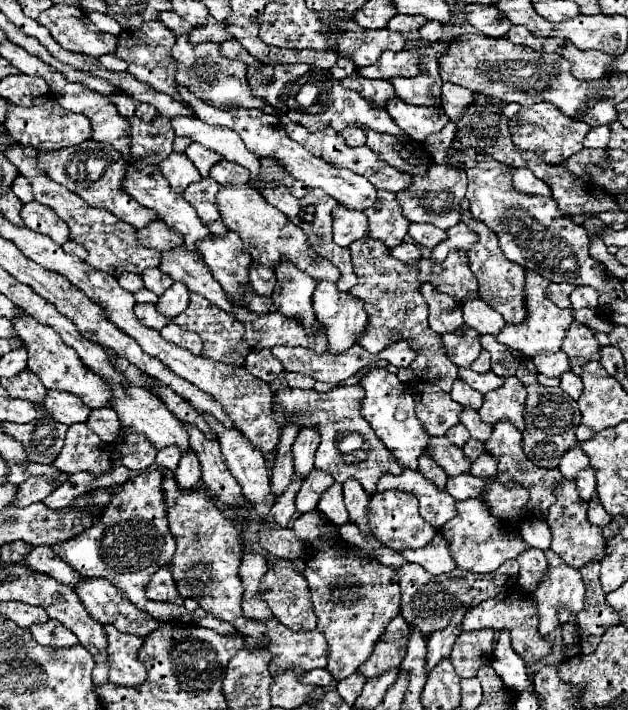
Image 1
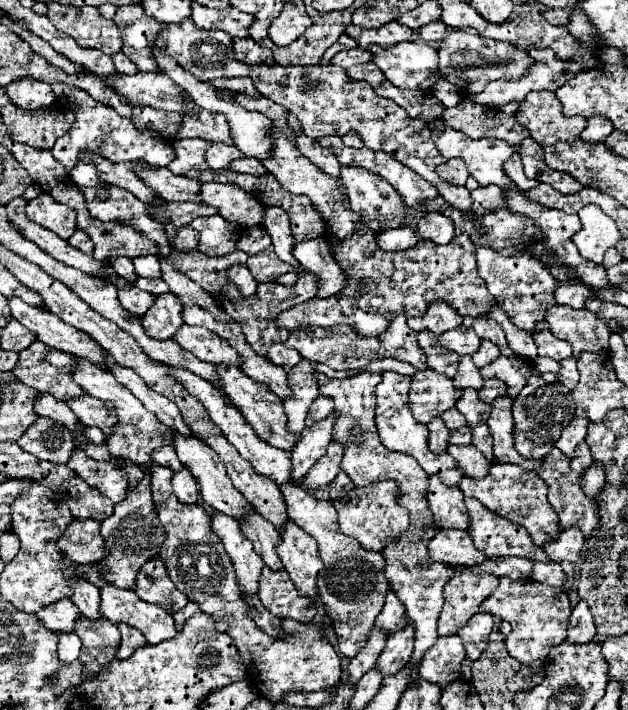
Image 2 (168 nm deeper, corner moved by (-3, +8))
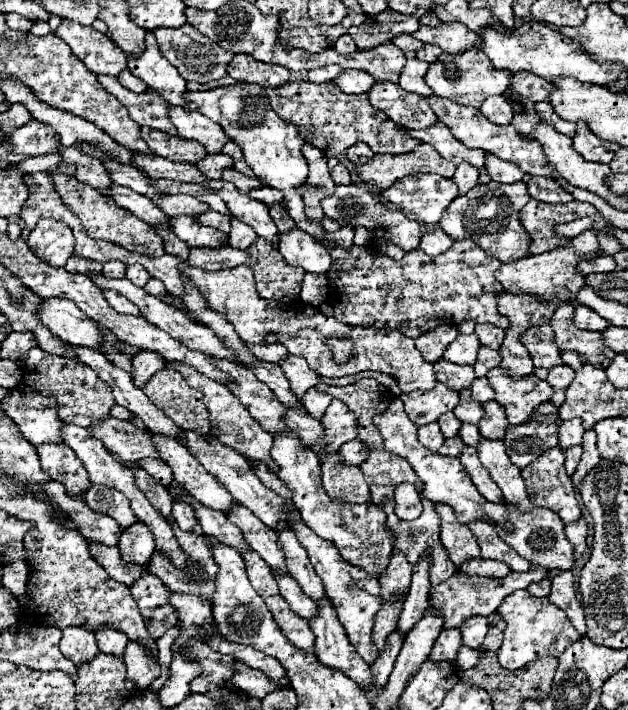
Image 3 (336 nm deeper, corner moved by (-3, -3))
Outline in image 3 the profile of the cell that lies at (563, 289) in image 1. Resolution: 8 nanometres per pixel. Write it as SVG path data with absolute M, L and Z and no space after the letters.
M575 306L573 324L575 324L577 328L595 330L595 332L603 332L605 328L611 326L611 324L607 324L607 320L603 320L597 312L591 312L591 308L583 308L583 306Z

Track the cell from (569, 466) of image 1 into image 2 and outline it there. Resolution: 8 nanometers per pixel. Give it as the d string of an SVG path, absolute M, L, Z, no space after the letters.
M575 417L567 427L563 427L563 433L555 443L557 449L567 457L571 457L571 453L575 451L575 445L579 445L587 435L587 423L589 423L587 417Z

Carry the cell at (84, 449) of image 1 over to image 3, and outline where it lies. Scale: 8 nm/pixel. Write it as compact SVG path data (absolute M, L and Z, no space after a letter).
M91 484L91 488L83 492L83 498L91 510L115 518L123 528L137 520L133 510L129 508L129 500L115 488L103 488L103 486Z

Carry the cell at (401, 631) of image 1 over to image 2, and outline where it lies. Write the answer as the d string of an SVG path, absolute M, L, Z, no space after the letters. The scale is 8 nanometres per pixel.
M391 589L387 591L385 607L383 607L383 611L379 613L375 625L379 625L379 629L383 629L387 635L393 633L393 631L397 631L397 629L403 629L403 625L407 625L403 603L397 599L395 591L391 591Z

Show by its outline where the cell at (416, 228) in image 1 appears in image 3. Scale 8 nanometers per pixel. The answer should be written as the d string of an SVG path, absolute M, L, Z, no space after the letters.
M433 230L433 232L425 232L423 238L421 238L421 244L419 248L429 254L429 256L439 256L441 252L447 252L447 248L451 248L453 244L453 238L449 238L443 230Z

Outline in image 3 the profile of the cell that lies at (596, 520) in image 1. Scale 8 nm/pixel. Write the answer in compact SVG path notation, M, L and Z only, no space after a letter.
M587 430L585 436L583 436L583 456L581 456L581 462L579 462L579 468L575 470L575 474L571 476L575 488L579 490L581 482L585 480L585 476L601 462L599 458L599 452L597 452L597 446L595 446L595 432L593 430Z

